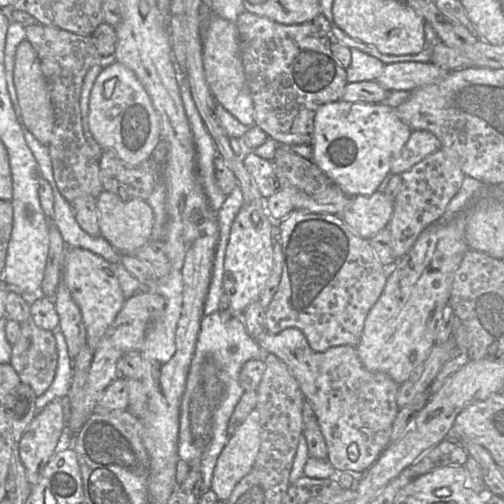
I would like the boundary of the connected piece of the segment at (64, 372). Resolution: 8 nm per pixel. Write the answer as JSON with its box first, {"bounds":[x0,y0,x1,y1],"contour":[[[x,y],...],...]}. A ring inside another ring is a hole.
{"bounds":[36,330,72,411],"contour":[[[53,330],[53,336],[57,347],[57,368],[54,379],[48,389],[36,398],[37,411],[55,399],[67,399],[72,381],[72,361],[68,354],[65,337],[60,330]]]}

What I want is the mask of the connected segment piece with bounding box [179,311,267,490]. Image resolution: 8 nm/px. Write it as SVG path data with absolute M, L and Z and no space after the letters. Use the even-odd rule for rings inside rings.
M220 311L204 315L196 342L193 359L203 363L205 358L213 360L217 367L218 376L223 384L224 391L221 400L214 411L212 423L212 437L205 449L198 448L192 439L189 427L189 412L180 411L180 459L184 460L190 468L198 468L205 488L211 486L213 470L218 456L223 450L227 439L229 419L244 391L239 384L239 374L242 366L249 360L265 360L267 353L260 348L255 339L251 338L240 315L224 315Z

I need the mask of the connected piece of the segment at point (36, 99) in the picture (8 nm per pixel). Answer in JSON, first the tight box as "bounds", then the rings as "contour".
{"bounds":[13,39,54,146],"contour":[[[26,39],[18,45],[16,50],[13,79],[20,102],[19,111],[23,125],[38,141],[48,146],[53,138],[54,109],[40,60],[33,46]]]}

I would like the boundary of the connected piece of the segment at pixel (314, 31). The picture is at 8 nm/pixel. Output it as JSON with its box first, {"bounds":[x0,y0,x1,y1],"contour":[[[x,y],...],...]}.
{"bounds":[236,10,348,146],"contour":[[[246,10],[239,15],[236,25],[242,64],[254,105],[254,124],[281,146],[312,144],[318,108],[340,100],[348,84],[346,69],[332,54],[331,35],[320,31],[313,22],[284,25]]]}

